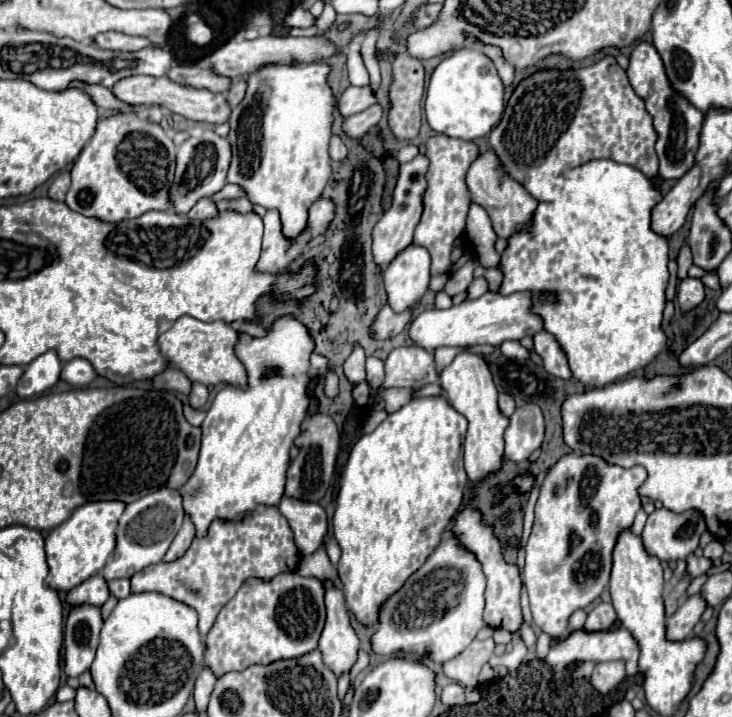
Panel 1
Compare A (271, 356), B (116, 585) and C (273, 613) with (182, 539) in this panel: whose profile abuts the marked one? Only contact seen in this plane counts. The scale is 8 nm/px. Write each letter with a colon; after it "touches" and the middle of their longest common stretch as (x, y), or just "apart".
A: touches (192, 524)
B: apart
C: apart

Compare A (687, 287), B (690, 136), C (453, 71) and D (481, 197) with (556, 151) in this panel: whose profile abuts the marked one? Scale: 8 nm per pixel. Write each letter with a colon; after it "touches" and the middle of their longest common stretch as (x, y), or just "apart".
A: apart
B: touches (652, 122)
C: touches (498, 121)
D: touches (510, 176)

